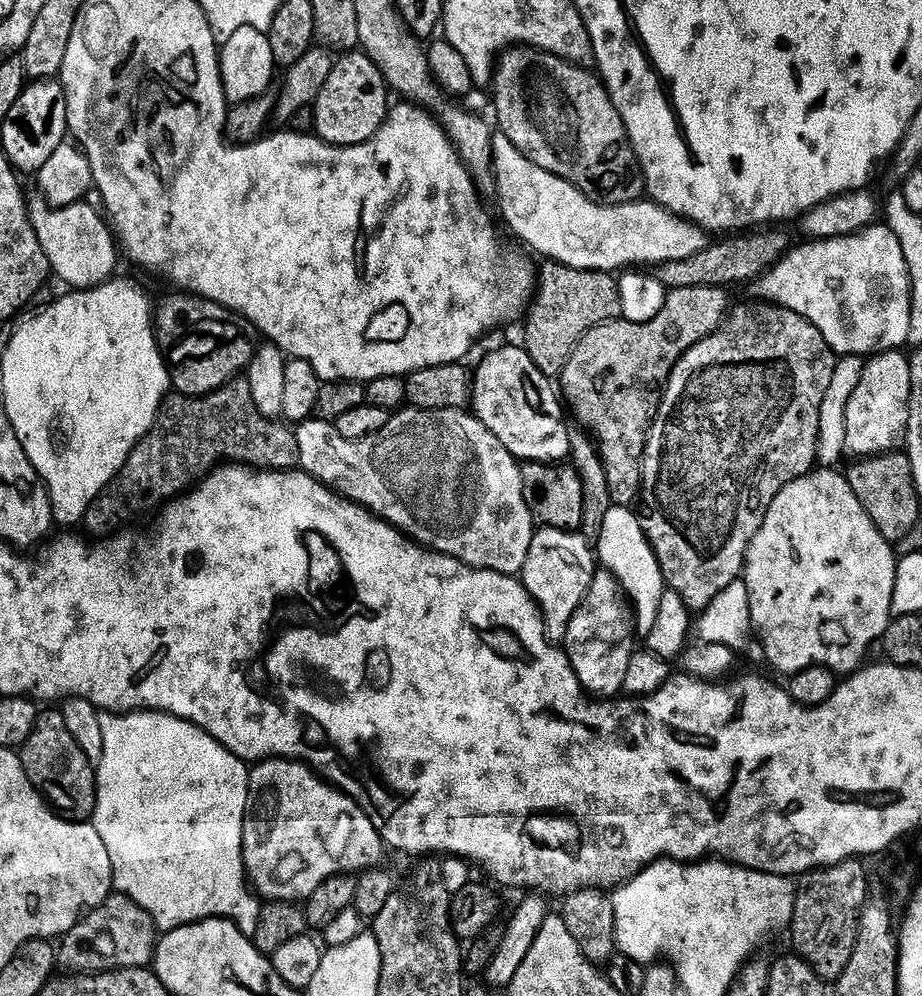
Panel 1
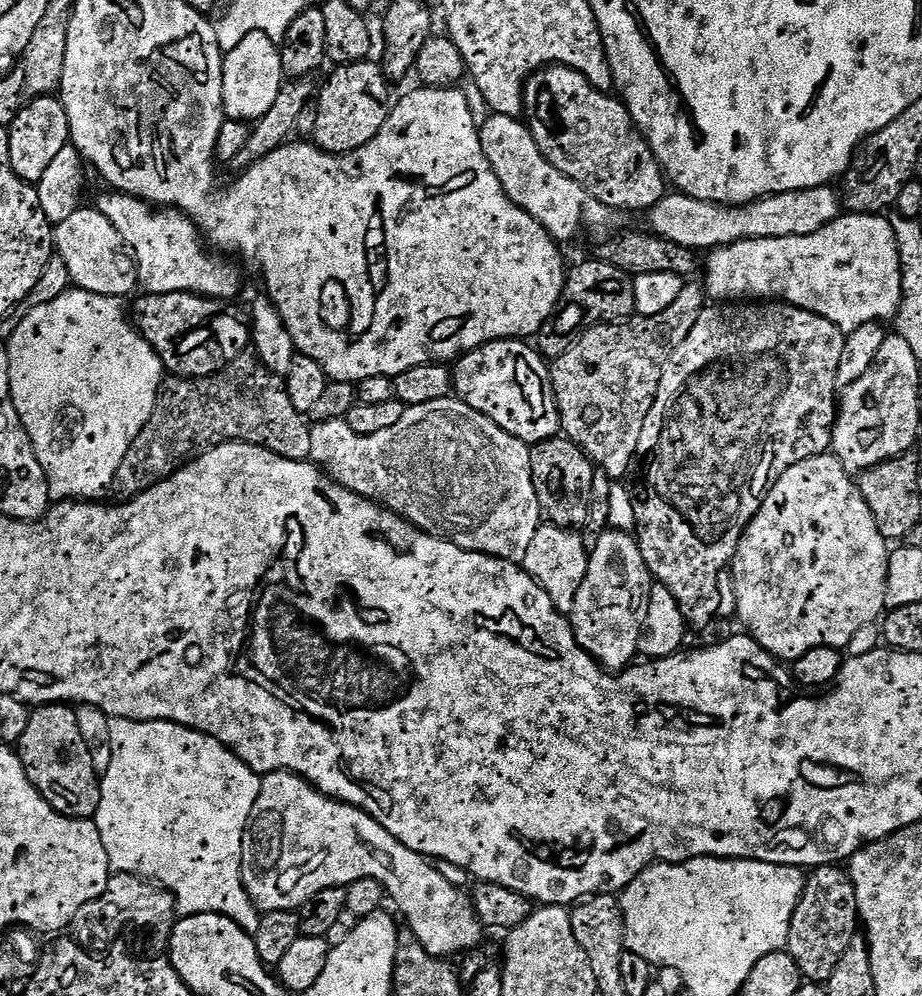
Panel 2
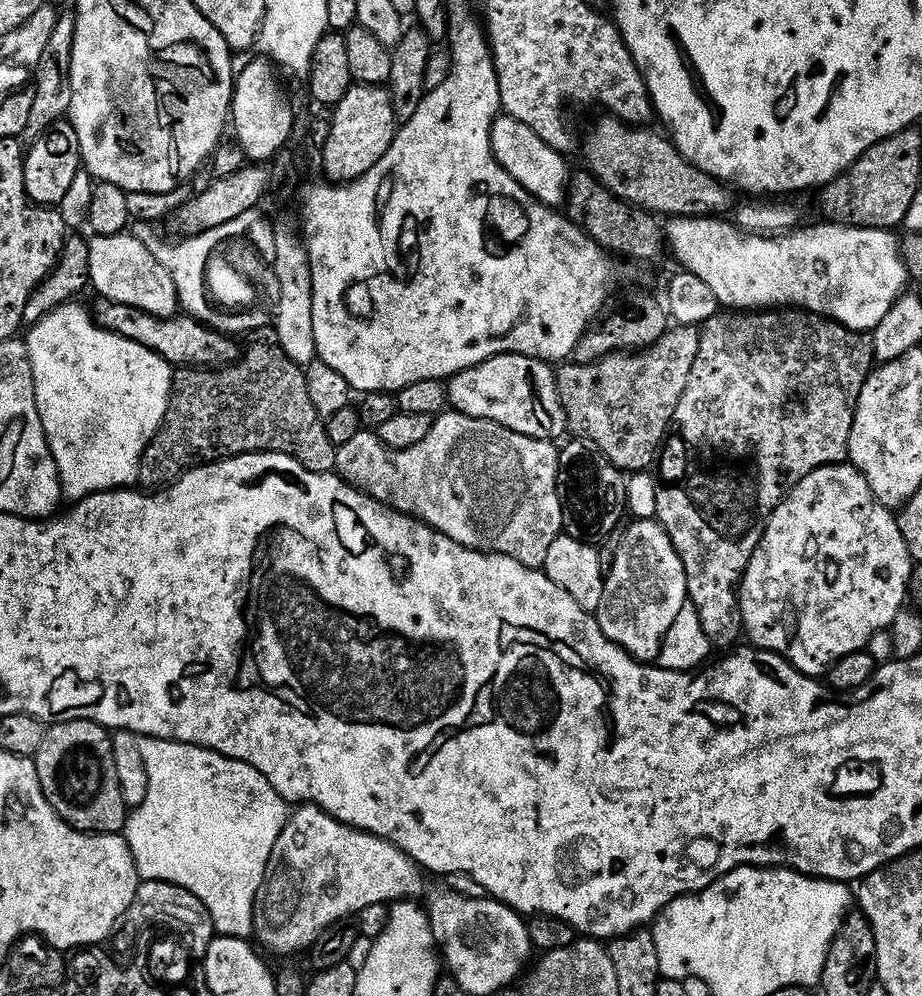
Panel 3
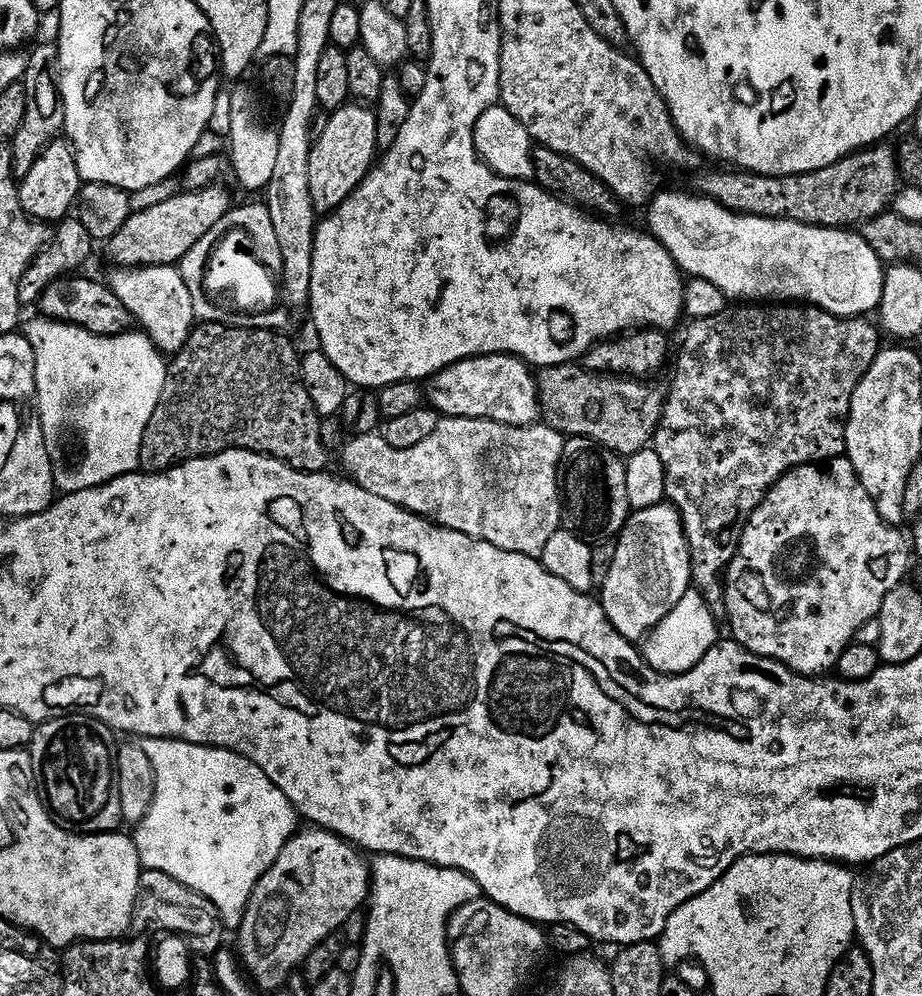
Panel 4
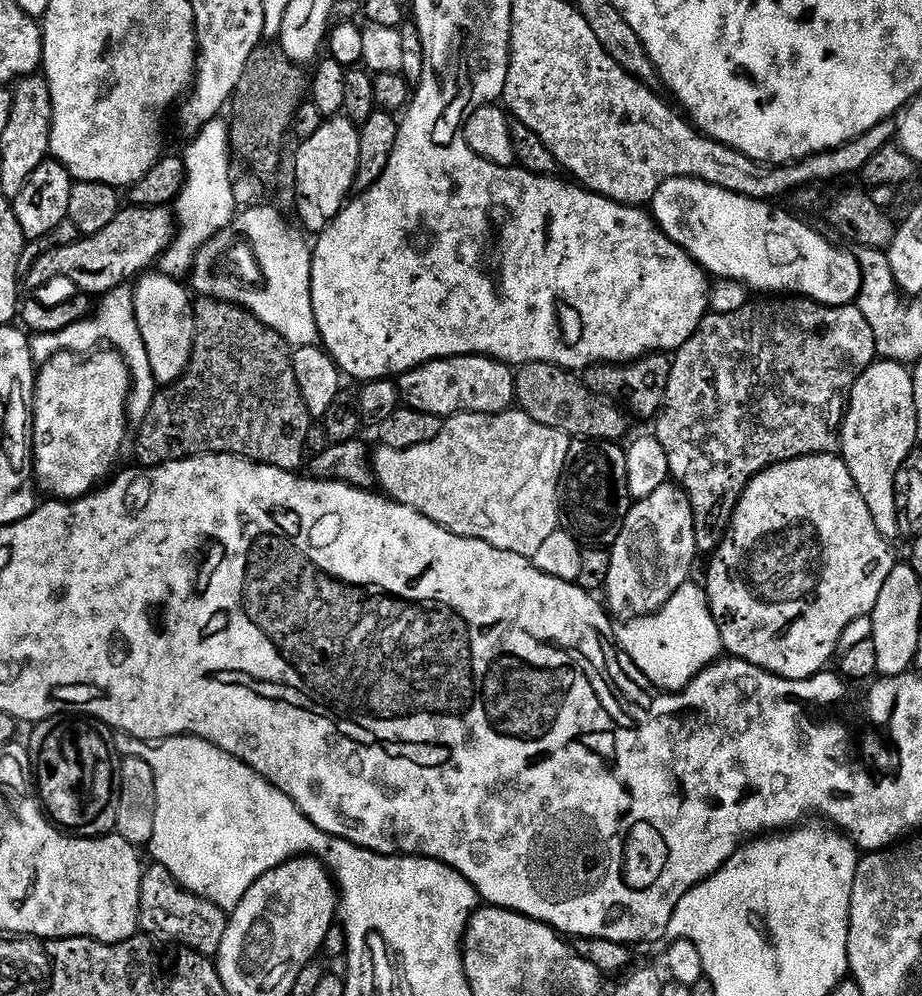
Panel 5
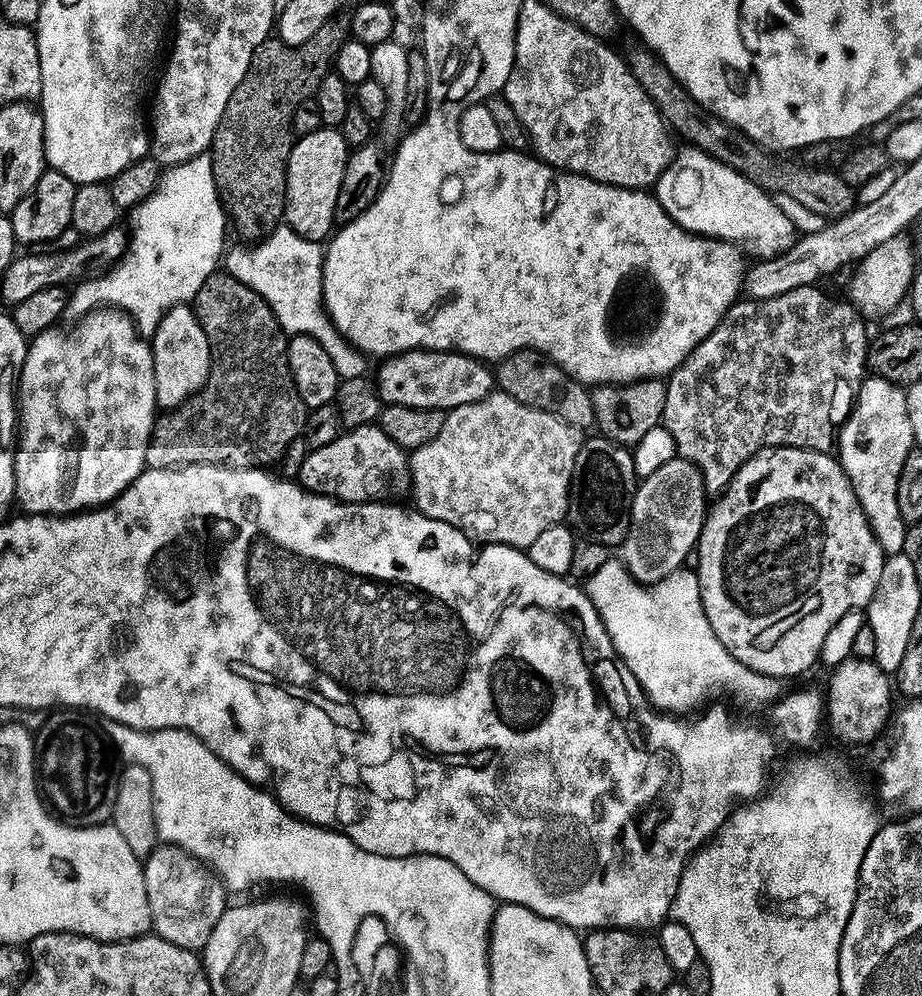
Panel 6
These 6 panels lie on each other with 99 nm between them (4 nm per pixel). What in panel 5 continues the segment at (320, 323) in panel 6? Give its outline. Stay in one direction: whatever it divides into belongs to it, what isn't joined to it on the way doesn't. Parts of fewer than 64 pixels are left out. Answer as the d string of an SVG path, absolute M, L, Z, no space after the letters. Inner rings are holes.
M254 204L246 209L243 209L236 217L235 222L238 224L238 228L244 228L244 235L246 241L252 248L255 256L255 260L260 268L260 275L262 279L261 288L243 288L241 283L235 282L236 284L230 284L229 280L223 276L220 271L221 265L216 260L220 260L220 252L222 248L226 246L226 236L234 238L237 235L234 233L233 226L224 228L211 239L199 251L199 254L195 258L193 269L190 273L192 284L190 283L191 289L199 297L203 299L212 299L222 301L225 304L237 304L242 308L247 309L248 312L252 312L259 321L262 321L264 325L270 326L281 338L283 338L293 348L306 348L315 347L320 341L320 331L318 330L318 324L316 315L313 310L313 298L312 298L312 249L313 247L294 231L288 228L288 224L284 215L275 205L272 206L260 206L261 204Z

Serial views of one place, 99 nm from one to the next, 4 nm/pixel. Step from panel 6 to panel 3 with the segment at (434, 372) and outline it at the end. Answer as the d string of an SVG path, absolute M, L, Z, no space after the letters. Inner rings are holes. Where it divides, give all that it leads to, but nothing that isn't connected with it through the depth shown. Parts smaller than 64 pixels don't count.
M513 352L489 356L471 368L462 368L446 384L446 400L455 411L475 420L489 420L535 440L555 437L556 420L548 409L548 399L553 396L553 369L534 356L519 356Z

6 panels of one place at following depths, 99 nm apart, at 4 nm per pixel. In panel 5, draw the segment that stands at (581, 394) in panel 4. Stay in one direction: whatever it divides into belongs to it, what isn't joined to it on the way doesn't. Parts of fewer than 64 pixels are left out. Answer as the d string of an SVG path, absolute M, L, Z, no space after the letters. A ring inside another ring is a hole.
M530 362L519 365L514 375L516 404L519 411L526 413L534 422L542 422L542 426L557 428L567 432L569 437L585 440L620 442L627 434L629 417L624 409L610 400L595 396L575 371L560 368L556 364Z

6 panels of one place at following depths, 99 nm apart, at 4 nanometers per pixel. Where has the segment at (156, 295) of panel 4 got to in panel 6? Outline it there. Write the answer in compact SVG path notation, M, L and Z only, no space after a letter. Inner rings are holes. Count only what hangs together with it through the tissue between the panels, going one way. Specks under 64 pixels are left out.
M179 306L165 312L151 346L156 367L157 401L169 400L169 405L175 406L189 400L204 388L210 376L212 351L210 342L191 307Z

